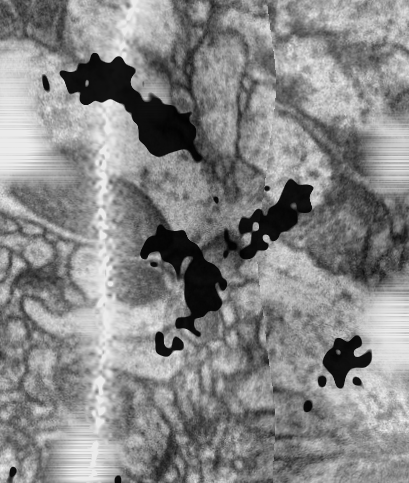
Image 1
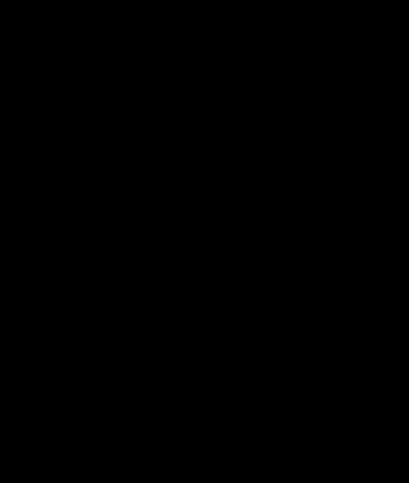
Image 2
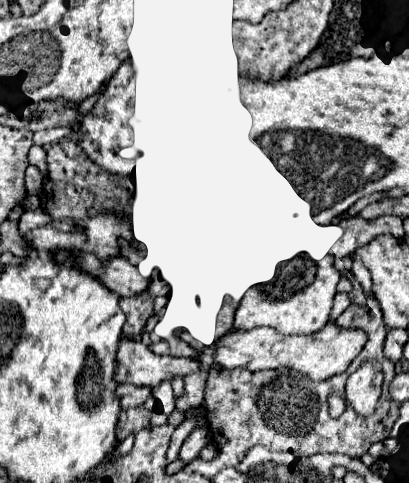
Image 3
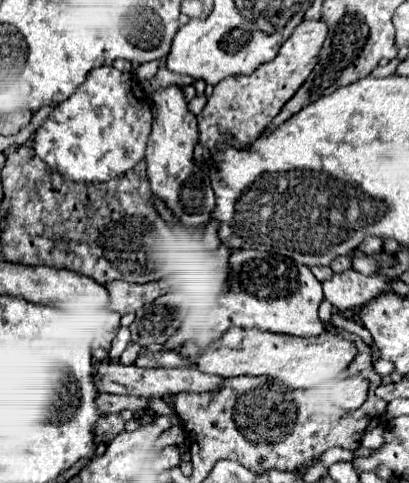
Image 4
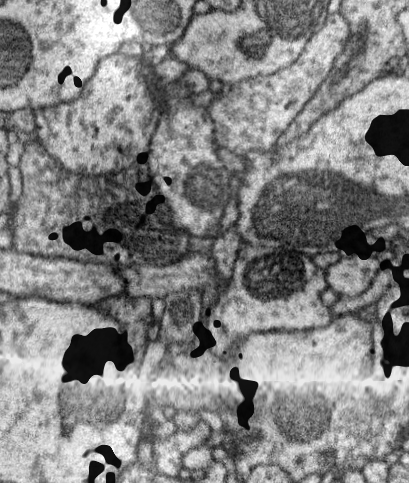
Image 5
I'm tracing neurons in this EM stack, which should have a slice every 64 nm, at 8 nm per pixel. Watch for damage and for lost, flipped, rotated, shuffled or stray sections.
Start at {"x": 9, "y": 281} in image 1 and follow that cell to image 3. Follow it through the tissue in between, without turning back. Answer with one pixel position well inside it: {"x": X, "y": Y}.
{"x": 391, "y": 349}

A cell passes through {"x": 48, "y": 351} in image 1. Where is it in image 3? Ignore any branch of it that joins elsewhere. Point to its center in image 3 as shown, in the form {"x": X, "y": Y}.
{"x": 337, "y": 406}

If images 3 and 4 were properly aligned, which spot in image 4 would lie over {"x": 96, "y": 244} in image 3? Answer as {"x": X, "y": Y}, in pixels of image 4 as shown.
{"x": 56, "y": 262}

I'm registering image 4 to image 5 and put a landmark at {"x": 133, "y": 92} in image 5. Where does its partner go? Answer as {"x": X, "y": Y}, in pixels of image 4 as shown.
{"x": 126, "y": 108}

